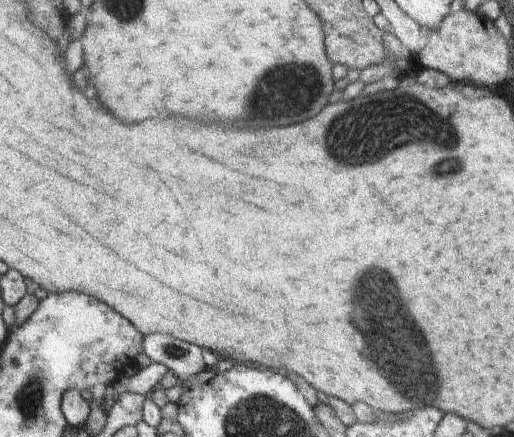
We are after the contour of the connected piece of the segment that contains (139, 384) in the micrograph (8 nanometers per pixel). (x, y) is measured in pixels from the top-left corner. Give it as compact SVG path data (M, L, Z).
M159 363L142 368L134 377L125 374L120 376L119 381L114 382L114 387L119 396L133 393L149 397L152 392L160 387L159 382L168 373L168 368Z

